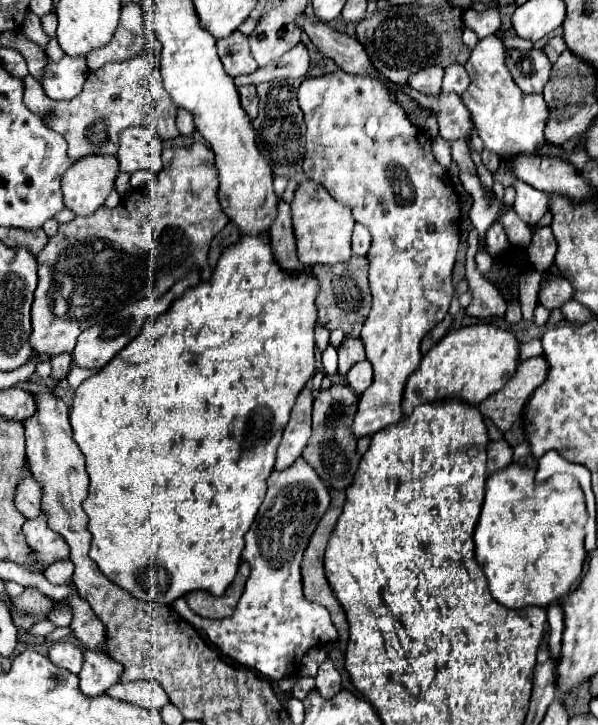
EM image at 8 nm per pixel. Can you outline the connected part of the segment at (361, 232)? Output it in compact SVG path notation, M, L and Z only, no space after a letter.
M356 223L354 235L352 235L352 253L354 255L368 255L370 243L372 243L372 237L370 237L368 229L364 225Z

